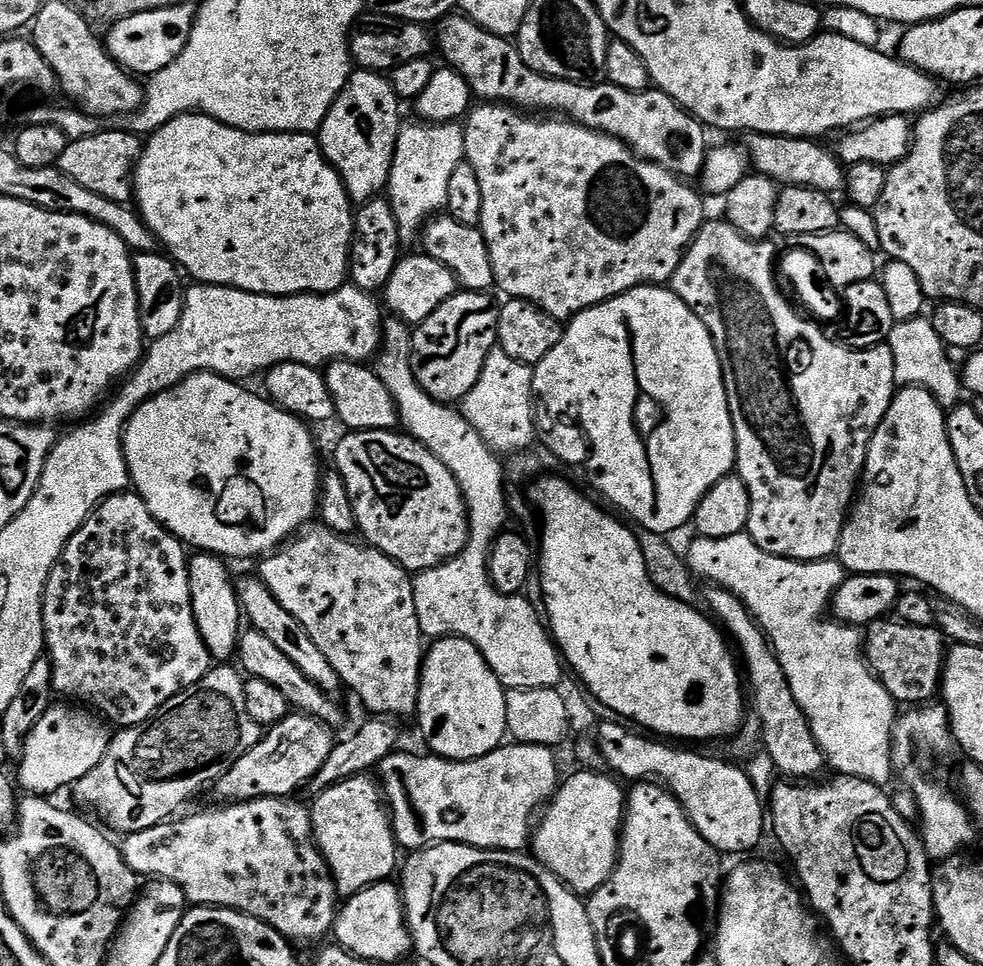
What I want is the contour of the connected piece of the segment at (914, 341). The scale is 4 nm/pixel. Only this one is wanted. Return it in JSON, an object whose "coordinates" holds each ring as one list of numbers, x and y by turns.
{"coordinates":[[931,319,897,320,886,341,894,354,894,378,900,388,921,388,933,396,940,407,951,410,961,403,962,376,952,365,949,349,944,347,938,330,934,330]]}

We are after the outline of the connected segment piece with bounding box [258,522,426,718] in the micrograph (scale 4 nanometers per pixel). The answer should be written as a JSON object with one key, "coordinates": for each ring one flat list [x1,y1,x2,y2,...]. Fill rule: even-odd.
{"coordinates":[[309,522,259,561,258,578,282,602,285,610,290,610,302,622,306,634,314,638,314,646,326,654,326,662,340,675,341,685,349,688,372,711,369,713,380,718,415,717,417,693,408,692,408,688,419,689,426,637,414,606,413,577,386,554,367,543,359,543,355,544,345,533,327,528,322,522]]}

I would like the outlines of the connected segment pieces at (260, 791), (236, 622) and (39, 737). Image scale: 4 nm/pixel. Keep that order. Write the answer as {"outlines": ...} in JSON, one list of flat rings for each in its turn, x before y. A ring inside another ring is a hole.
{"outlines":[[[290,714,280,724,274,724,257,739,256,745,230,766,226,774,216,781,217,801,239,802,257,800,267,796,291,797,295,788,307,785,322,770,322,762,330,758,334,743,333,729,313,716]],[[196,554,189,559,188,577,190,578,190,598,194,622,198,626,198,634,206,642,208,652,213,661,228,662,237,655,238,641,242,631,242,609,236,597,235,583,228,581,229,565,221,557,211,554]],[[68,702,60,703,48,708,46,714,42,714,41,720,26,738,24,752,18,757,21,784,19,787,24,787,25,793,41,798,47,797,47,792,56,792,64,787,67,789,86,774,90,774,90,770,94,770,94,766,102,762,108,743,113,737,113,733,108,732,109,725,93,715,87,707,73,706]]]}

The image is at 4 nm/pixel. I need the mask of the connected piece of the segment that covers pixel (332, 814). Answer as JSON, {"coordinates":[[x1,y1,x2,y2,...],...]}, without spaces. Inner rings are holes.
{"coordinates":[[365,774,363,776,355,776,349,780,338,782,334,786,330,786,324,792,319,793,315,797,316,801,310,804,310,811,312,814,312,835,316,837,316,844,320,847,320,855,323,856,325,863,328,864,329,871,332,872,332,879,336,881,336,891,341,897,347,898,353,896,358,890,362,890,371,884,377,884,379,880,387,880,393,874,392,871,397,871,398,860,396,864,396,852,398,853,398,845,396,842,396,835,392,832,392,818,386,807,386,801,382,795,382,789,371,775]]}

